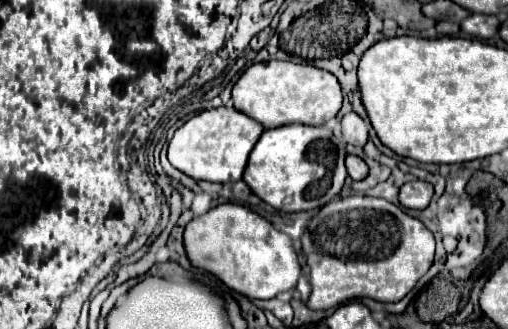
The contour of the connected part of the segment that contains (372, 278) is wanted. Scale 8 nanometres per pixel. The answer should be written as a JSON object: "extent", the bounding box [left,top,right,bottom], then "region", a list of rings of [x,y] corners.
{"extent":[301,196,435,310],"region":[[[371,196],[335,198],[313,216],[301,238],[311,276],[311,310],[329,310],[355,298],[399,302],[435,260],[431,230],[399,206]]]}

